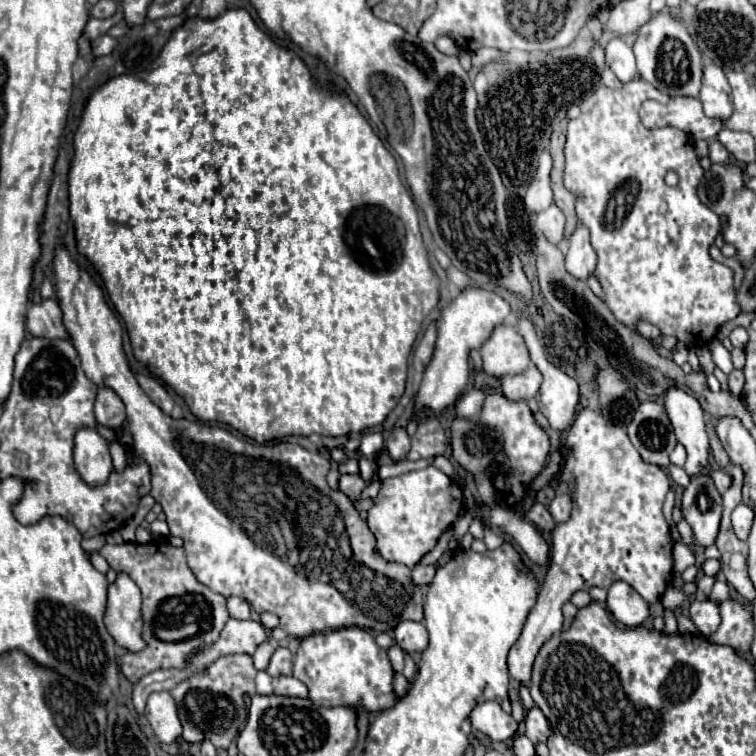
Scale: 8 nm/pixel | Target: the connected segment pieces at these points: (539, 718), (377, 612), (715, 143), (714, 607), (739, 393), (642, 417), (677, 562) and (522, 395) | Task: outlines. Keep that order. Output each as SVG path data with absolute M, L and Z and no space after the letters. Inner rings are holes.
M538 707L530 709L526 713L526 737L534 743L534 747L538 747L538 743L548 743L552 731L546 723L546 717L542 715L542 711Z
M56 245L56 249L54 249L52 271L54 271L56 299L58 299L58 305L62 309L62 323L64 323L64 327L66 327L66 331L68 331L72 343L74 343L74 349L78 351L78 355L82 359L82 369L86 371L86 375L90 375L90 381L94 381L96 385L106 385L106 387L114 389L120 395L120 399L124 401L126 415L128 415L128 425L130 425L130 431L132 431L132 437L134 437L134 449L138 451L138 455L142 455L142 459L146 459L146 463L150 463L150 469L152 469L152 491L150 491L150 495L162 505L162 509L166 513L166 523L170 527L170 535L176 535L176 537L180 537L184 541L184 551L186 551L186 557L188 557L188 565L190 565L190 569L194 571L194 575L196 575L196 579L200 583L204 583L206 587L210 587L212 591L216 591L216 593L220 593L224 597L232 597L232 595L244 597L256 613L264 613L264 611L276 613L280 617L280 627L288 635L298 637L298 639L302 639L306 635L312 635L312 631L326 631L326 629L340 629L340 627L374 629L374 631L380 633L380 631L392 631L402 621L422 621L424 619L424 615L422 615L424 597L422 597L420 589L412 583L410 569L406 565L390 563L390 561L384 561L382 557L378 557L374 553L374 545L376 545L374 535L370 533L366 521L362 521L358 511L352 507L352 501L344 493L332 491L328 487L328 483L326 483L326 473L330 469L328 459L324 459L318 451L312 453L312 451L306 451L304 447L294 445L294 443L280 441L280 443L256 445L256 443L252 443L248 439L242 439L242 437L234 435L226 427L202 425L202 423L186 421L186 419L176 421L170 415L166 415L158 405L154 405L146 397L146 393L136 383L136 377L130 371L130 365L128 365L124 349L122 349L122 327L120 327L118 319L114 317L114 313L110 311L110 307L106 305L102 289L90 277L90 273L80 263L76 263L72 259L70 251L64 245Z
M712 139L708 143L708 149L710 149L710 161L712 163L728 163L730 161L730 153L726 151L726 147L718 141L718 139Z
M692 599L690 603L690 619L696 623L696 627L708 637L712 635L718 625L720 625L720 607L718 603L706 599L706 601L698 601L698 599Z
M734 369L728 375L728 389L736 399L744 399L744 373L740 369Z
M660 401L640 403L632 423L628 425L628 437L644 461L662 469L670 465L668 455L676 447L676 437Z
M676 543L674 545L674 571L684 571L686 567L690 567L690 565L694 565L696 563L696 559L694 559L694 553L686 547L686 545L682 545L682 543Z
M530 365L526 371L518 375L504 375L500 383L502 383L502 393L508 399L530 399L540 389L542 373L538 371L536 365Z

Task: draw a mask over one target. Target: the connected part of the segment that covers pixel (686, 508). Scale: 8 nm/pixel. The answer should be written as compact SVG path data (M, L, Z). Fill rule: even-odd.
M708 473L694 475L684 489L680 505L684 519L694 531L696 543L710 547L718 535L722 515L722 497L714 487L712 477Z

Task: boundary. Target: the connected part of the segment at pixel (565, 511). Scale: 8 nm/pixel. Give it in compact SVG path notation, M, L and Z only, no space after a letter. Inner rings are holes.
M570 493L556 495L552 499L552 503L550 503L548 509L550 509L550 513L552 513L552 517L554 517L556 523L566 521L570 517L570 509L572 509L572 497L570 497Z

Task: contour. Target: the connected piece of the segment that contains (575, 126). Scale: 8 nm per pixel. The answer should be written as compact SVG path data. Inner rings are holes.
M642 77L622 83L620 89L600 85L590 90L580 103L582 115L568 123L564 185L580 197L576 201L576 215L590 231L592 247L598 253L594 275L600 281L606 293L606 305L614 311L616 319L626 323L630 329L634 329L636 321L644 319L654 323L664 335L674 335L678 341L704 347L716 335L720 325L740 313L734 299L734 273L726 265L716 263L708 253L720 233L720 219L704 207L696 195L704 169L698 163L694 145L684 131L672 127L646 129L638 111L648 99L668 101L664 93ZM668 171L678 173L678 187L668 187L664 183L664 175Z

